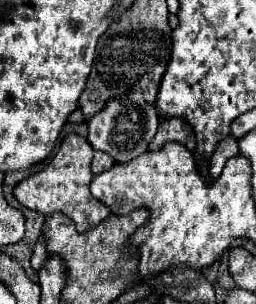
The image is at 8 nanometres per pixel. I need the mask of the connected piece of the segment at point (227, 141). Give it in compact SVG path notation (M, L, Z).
M229 136L223 139L214 151L209 167L210 176L217 179L228 159L239 153L238 140Z

